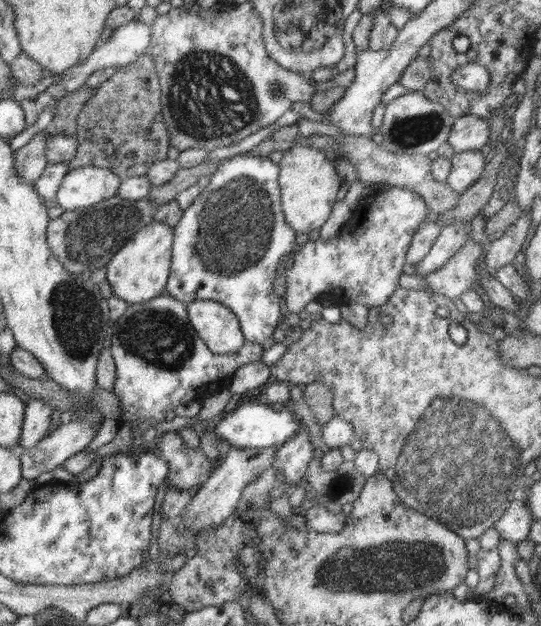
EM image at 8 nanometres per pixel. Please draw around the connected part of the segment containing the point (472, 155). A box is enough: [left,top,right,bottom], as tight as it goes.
[447,150,488,195]

